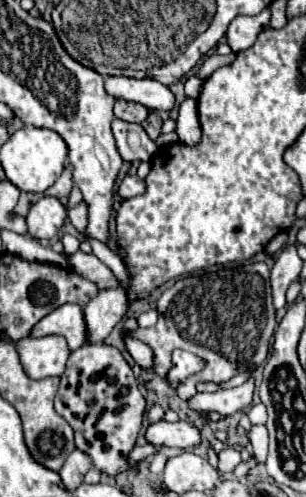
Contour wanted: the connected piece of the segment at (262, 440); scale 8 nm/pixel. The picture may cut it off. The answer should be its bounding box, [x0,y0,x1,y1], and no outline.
[248,425,268,463]

